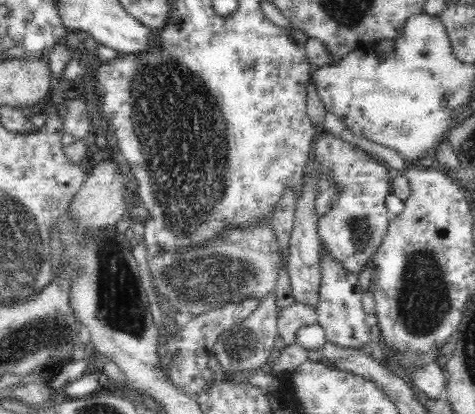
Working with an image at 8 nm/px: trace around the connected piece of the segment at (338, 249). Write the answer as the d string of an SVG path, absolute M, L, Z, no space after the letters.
M329 131L315 142L315 162L330 172L329 183L340 190L340 199L330 206L330 211L324 213L324 217L318 219L319 242L328 247L329 255L340 260L346 271L358 275L362 267L371 261L384 235L388 233L390 216L385 205L386 197L391 193L393 171Z

